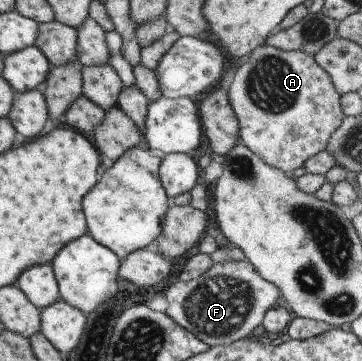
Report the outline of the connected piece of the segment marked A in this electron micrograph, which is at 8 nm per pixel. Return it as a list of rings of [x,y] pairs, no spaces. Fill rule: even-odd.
[[[264,44],[255,48],[233,71],[235,76],[226,94],[239,124],[240,143],[250,152],[268,166],[290,176],[293,170],[303,167],[311,156],[325,150],[329,136],[337,130],[344,115],[340,95],[335,92],[329,74],[311,56],[301,50],[281,51]]]

